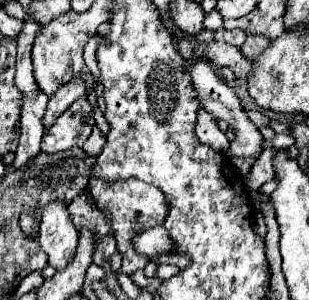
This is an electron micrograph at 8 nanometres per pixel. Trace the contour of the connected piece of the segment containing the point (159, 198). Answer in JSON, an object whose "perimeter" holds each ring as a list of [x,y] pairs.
{"perimeter":[[[93,177],[89,181],[89,191],[95,197],[97,207],[109,219],[109,225],[111,225],[111,229],[115,233],[117,249],[123,255],[123,267],[121,267],[121,271],[127,273],[127,275],[131,275],[131,273],[143,269],[149,263],[149,259],[145,255],[139,255],[133,249],[131,239],[137,233],[141,233],[141,231],[145,231],[149,227],[161,225],[161,219],[165,219],[165,215],[167,215],[167,199],[165,199],[165,195],[157,187],[141,183],[139,179],[127,179],[127,181],[121,181],[121,183],[105,183],[103,179]]]}

